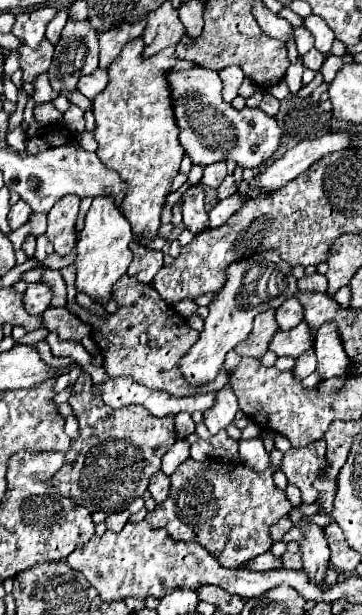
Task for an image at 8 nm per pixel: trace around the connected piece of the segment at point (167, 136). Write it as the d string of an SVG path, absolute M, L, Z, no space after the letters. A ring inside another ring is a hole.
M142 38L130 40L122 48L116 60L108 66L110 82L106 90L92 101L96 116L94 136L100 146L98 158L108 168L116 170L128 184L128 192L120 210L130 220L136 242L156 236L160 228L160 212L184 158L184 148L178 142L178 124L172 110L174 100L168 72L196 66L194 62L178 60L174 56L174 48L166 48L152 58L142 58L142 48Z

